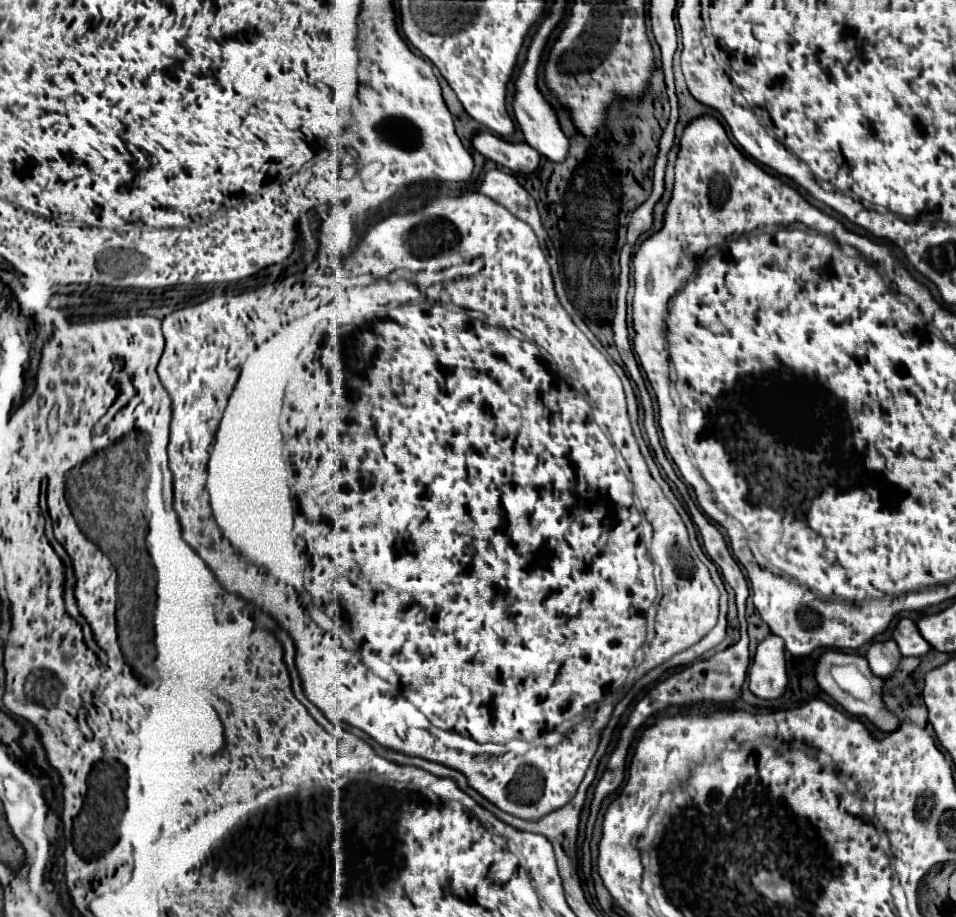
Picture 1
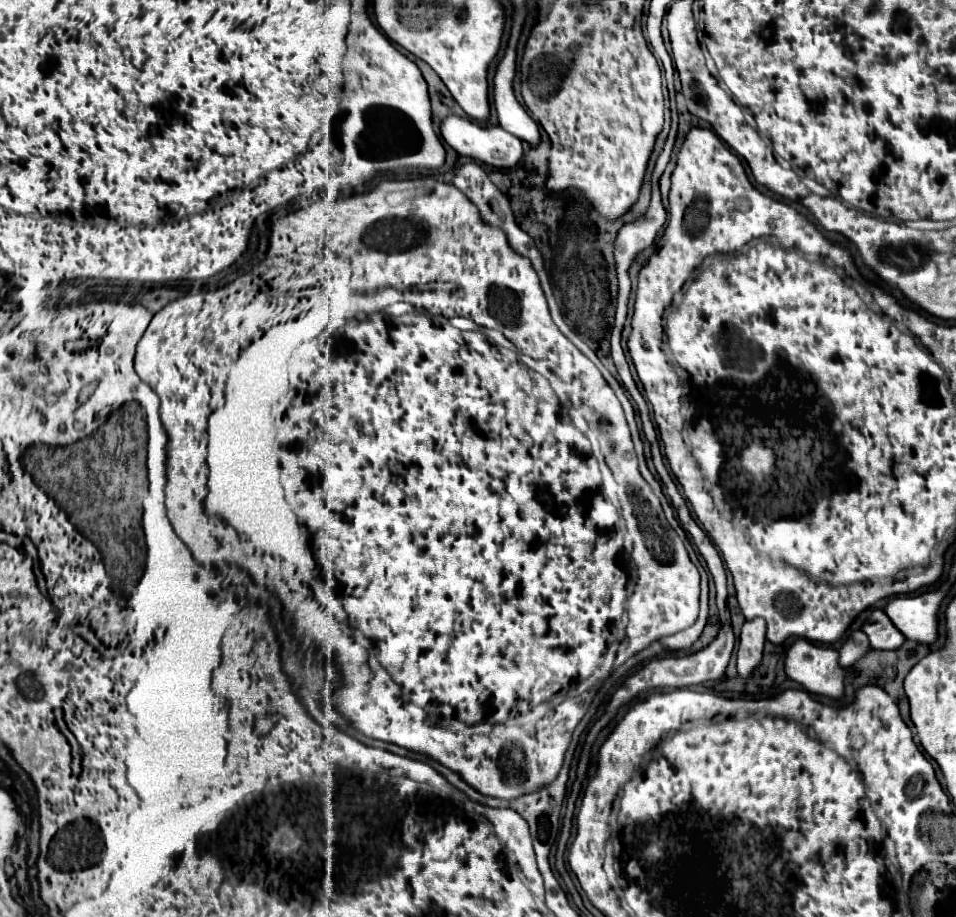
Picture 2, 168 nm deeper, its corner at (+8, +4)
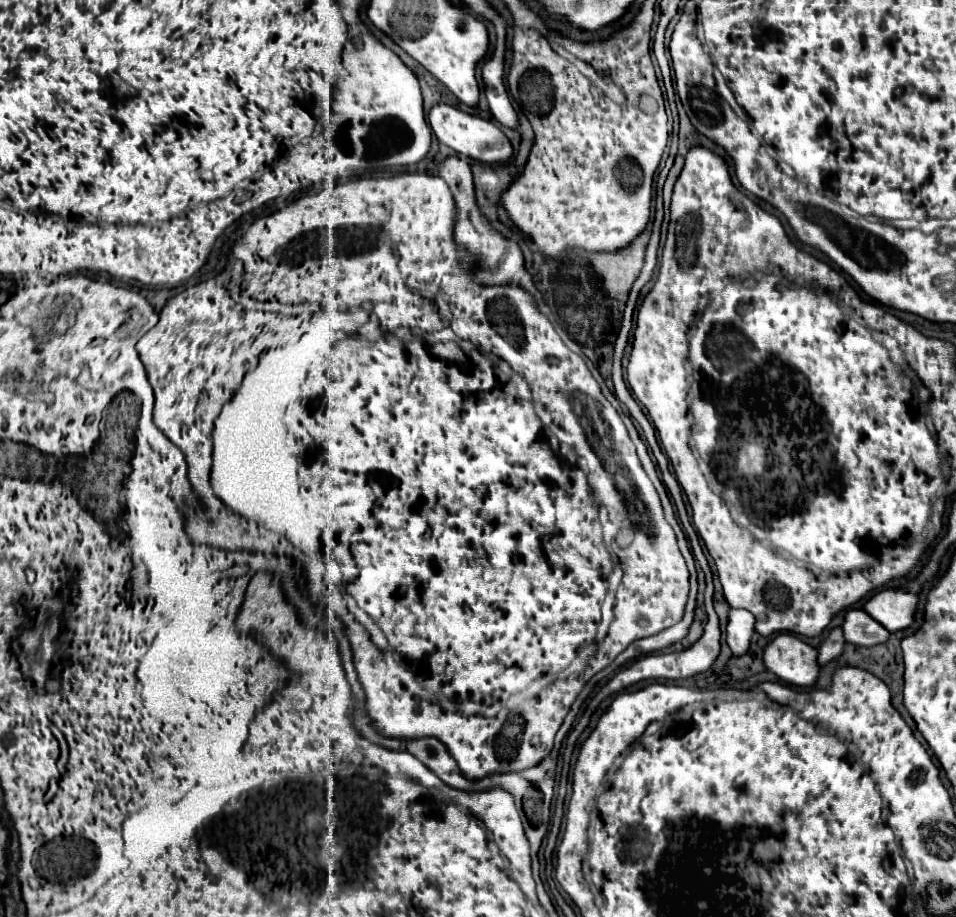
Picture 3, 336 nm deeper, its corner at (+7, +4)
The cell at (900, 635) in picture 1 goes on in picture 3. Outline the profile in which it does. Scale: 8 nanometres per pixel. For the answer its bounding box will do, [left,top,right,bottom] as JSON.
[842,609,890,647]

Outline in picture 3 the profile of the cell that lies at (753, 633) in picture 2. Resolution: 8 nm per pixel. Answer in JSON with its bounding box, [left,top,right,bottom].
[726,609,754,655]

